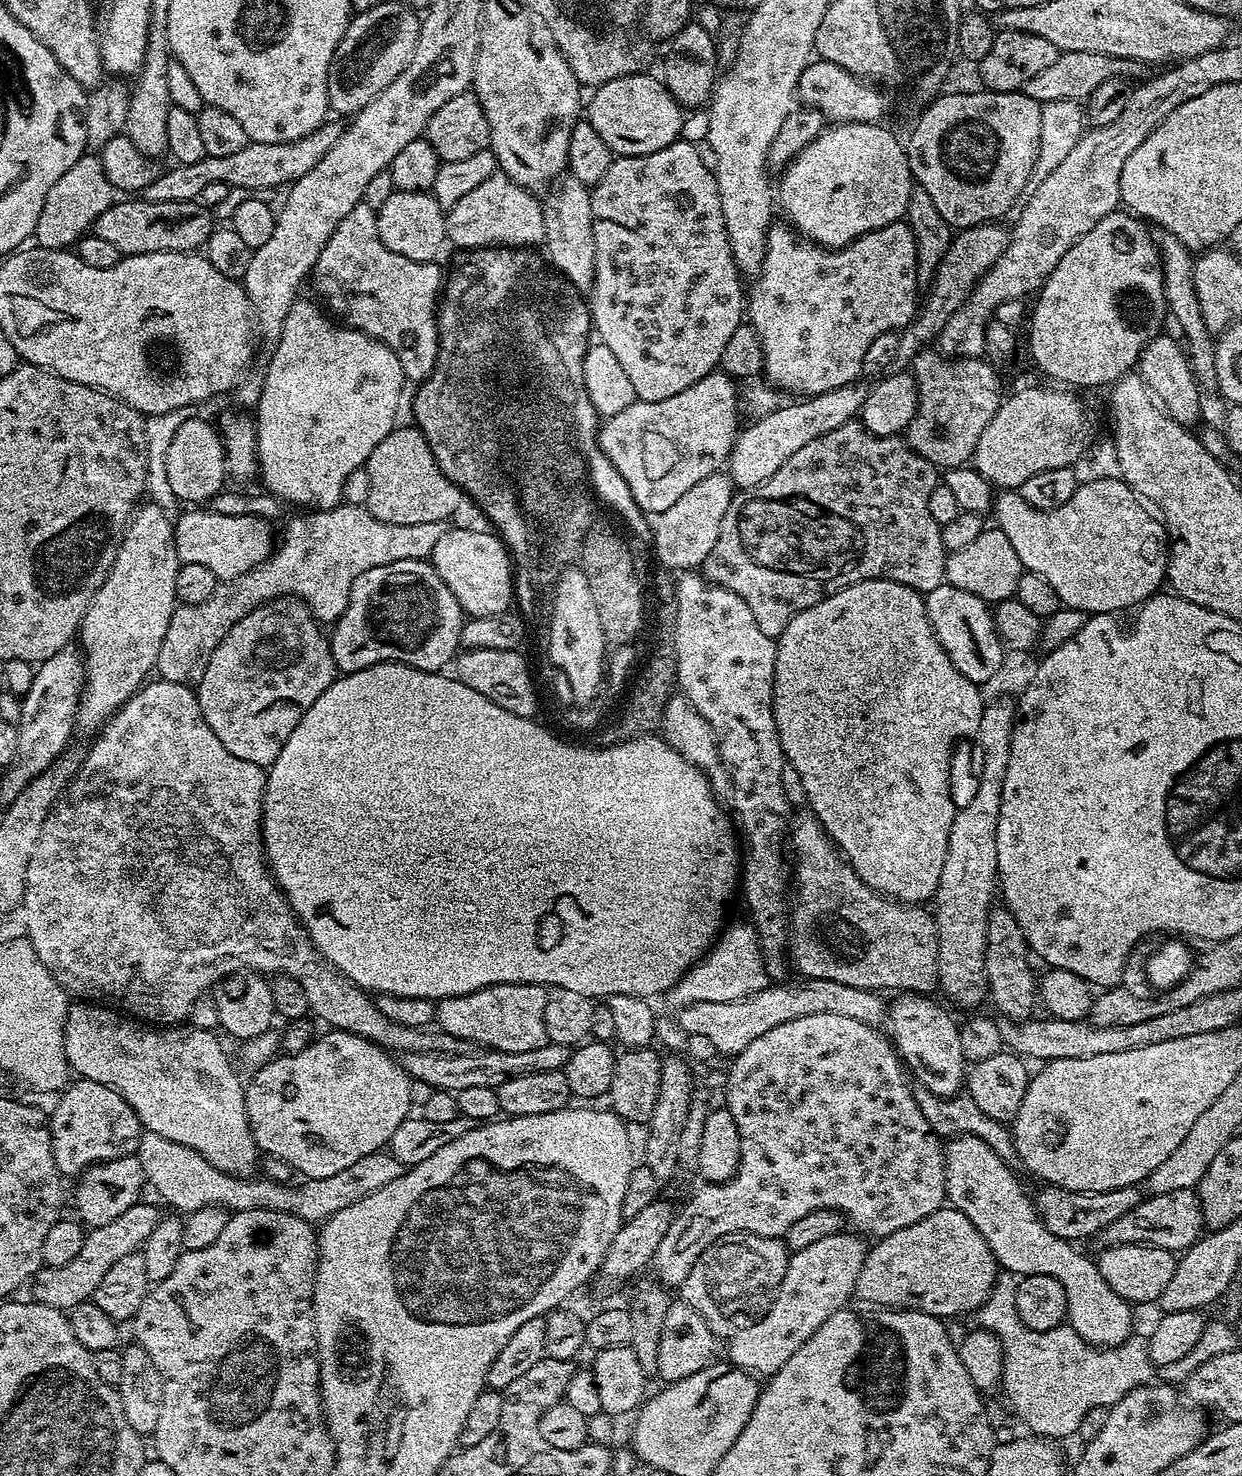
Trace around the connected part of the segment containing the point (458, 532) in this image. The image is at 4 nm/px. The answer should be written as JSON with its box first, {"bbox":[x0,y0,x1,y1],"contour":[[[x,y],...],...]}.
{"bbox":[430,527,513,617],"contour":[[[449,527],[442,538],[434,542],[430,563],[438,578],[450,586],[450,594],[458,598],[458,606],[469,617],[497,616],[513,607],[513,562],[496,532]]]}

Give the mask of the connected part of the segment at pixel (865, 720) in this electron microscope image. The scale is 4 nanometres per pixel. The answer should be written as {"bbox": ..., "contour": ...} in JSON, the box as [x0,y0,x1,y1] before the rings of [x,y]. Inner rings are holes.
{"bbox":[772,580,986,906],"contour":[[[863,580],[838,590],[822,602],[810,606],[810,610],[802,610],[802,614],[794,617],[776,640],[772,705],[784,759],[800,779],[800,788],[808,799],[807,807],[819,820],[848,865],[858,874],[858,878],[862,878],[866,886],[875,888],[877,892],[899,903],[920,906],[931,901],[938,890],[938,878],[942,878],[942,862],[946,862],[946,846],[950,842],[950,826],[958,807],[957,801],[952,801],[952,747],[963,736],[975,737],[986,703],[985,697],[980,697],[980,692],[978,685],[970,682],[970,678],[961,674],[954,667],[954,662],[946,658],[946,650],[942,650],[930,626],[930,618],[926,618],[924,596],[898,582]]]}

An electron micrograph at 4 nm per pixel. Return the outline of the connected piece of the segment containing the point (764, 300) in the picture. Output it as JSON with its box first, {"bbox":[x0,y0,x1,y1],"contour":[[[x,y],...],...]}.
{"bbox":[746,222,918,398],"contour":[[[907,222],[887,224],[873,232],[867,232],[846,245],[845,248],[821,248],[820,245],[812,243],[811,240],[798,238],[787,223],[777,223],[768,229],[768,237],[764,246],[764,260],[759,266],[757,279],[746,292],[746,320],[761,342],[761,352],[764,355],[763,375],[768,375],[768,380],[773,384],[773,389],[781,388],[784,392],[797,392],[800,398],[809,398],[822,394],[824,391],[836,390],[838,387],[851,384],[861,375],[863,366],[863,354],[870,347],[870,342],[883,332],[896,332],[907,328],[908,323],[915,318],[918,311],[918,300],[916,304],[916,243],[914,234]]]}

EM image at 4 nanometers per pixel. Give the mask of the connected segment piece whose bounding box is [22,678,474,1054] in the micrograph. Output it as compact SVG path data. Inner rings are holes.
M153 679L151 682L145 683L141 688L129 698L120 708L116 709L111 719L107 721L99 729L96 741L92 744L92 749L88 752L88 757L85 755L80 761L80 767L77 768L72 781L68 783L64 793L56 800L56 805L50 810L50 814L46 818L46 822L42 822L42 834L38 834L38 846L34 846L34 855L30 857L30 866L26 866L26 882L24 883L24 899L22 901L22 913L24 912L24 932L23 935L34 946L34 952L38 954L38 958L42 958L42 964L46 966L46 970L50 970L50 974L54 974L54 978L64 989L68 991L69 997L79 998L84 1002L99 1002L101 1005L107 1006L121 1014L127 1014L131 1019L137 1022L143 1022L148 1026L176 1026L181 1022L187 1021L192 1015L192 1007L196 1000L201 999L209 990L215 988L216 983L224 979L226 970L247 970L249 972L259 972L261 974L283 974L294 978L294 982L298 982L298 986L302 986L302 990L306 994L306 1002L308 1003L309 1013L314 1017L317 1016L320 1020L325 1020L328 1023L329 1029L337 1032L349 1032L350 1034L358 1034L362 1038L366 1038L372 1044L379 1044L381 1048L389 1050L394 1054L403 1054L406 1052L445 1052L446 1054L466 1054L473 1051L474 1045L469 1040L462 1038L454 1038L454 1034L446 1034L437 1030L435 1027L429 1026L426 1028L415 1028L414 1026L402 1026L399 1022L390 1022L390 1018L386 1018L382 1014L382 1010L378 1010L375 999L363 988L358 988L350 982L350 978L346 978L335 968L334 965L328 963L320 951L312 945L312 940L308 937L308 932L300 924L300 919L296 916L295 910L288 904L288 899L285 898L283 892L276 884L276 880L272 877L268 866L267 859L264 854L264 838L262 835L262 821L264 819L264 791L266 790L266 782L268 774L265 769L260 768L254 762L245 762L243 758L234 758L234 754L230 754L230 750L226 750L226 746L222 746L222 742L218 742L214 730L210 730L210 726L204 721L204 715L200 709L199 695L189 685L179 684L178 682L170 682L169 680Z

